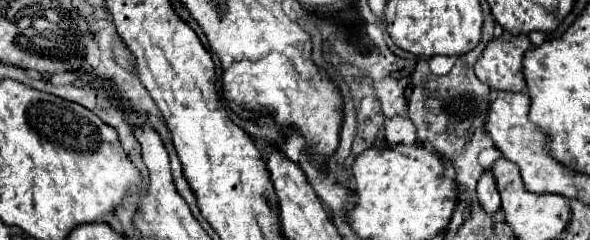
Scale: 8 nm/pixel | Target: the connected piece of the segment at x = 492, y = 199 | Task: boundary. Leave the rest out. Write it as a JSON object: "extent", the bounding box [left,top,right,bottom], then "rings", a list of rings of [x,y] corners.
{"extent":[477,171,501,215],"rings":[[[485,171],[477,183],[477,197],[479,197],[479,203],[481,203],[481,209],[483,213],[491,213],[495,215],[501,207],[501,197],[497,193],[497,187],[495,187],[495,179],[491,175],[491,171]]]}

